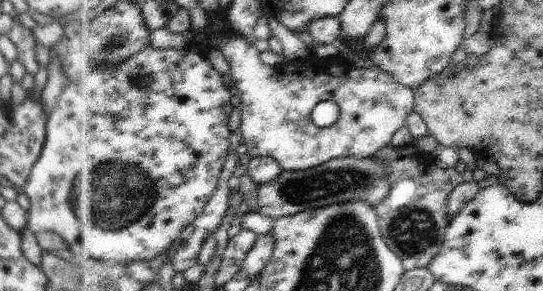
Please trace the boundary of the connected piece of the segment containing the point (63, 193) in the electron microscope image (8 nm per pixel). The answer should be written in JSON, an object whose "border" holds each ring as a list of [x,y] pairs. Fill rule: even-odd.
{"border":[[[150,45],[138,56],[116,68],[101,68],[92,74],[85,72],[75,83],[65,83],[55,89],[57,103],[46,121],[46,139],[37,162],[33,165],[22,191],[29,197],[31,208],[27,211],[26,227],[32,233],[52,231],[66,244],[67,252],[74,260],[96,259],[108,264],[121,265],[135,260],[156,259],[169,251],[182,237],[188,225],[195,224],[207,210],[210,201],[219,191],[228,159],[231,157],[234,133],[230,129],[230,117],[234,111],[232,91],[226,85],[226,77],[210,63],[208,55],[185,49],[162,50]]]}

